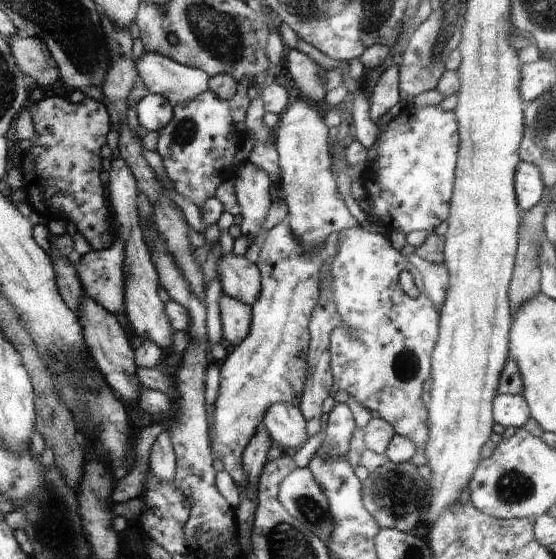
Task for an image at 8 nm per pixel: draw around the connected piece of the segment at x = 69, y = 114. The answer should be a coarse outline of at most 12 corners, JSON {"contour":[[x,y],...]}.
{"contour":[[44,97],[19,159],[38,220],[112,238],[100,180],[106,106]]}

